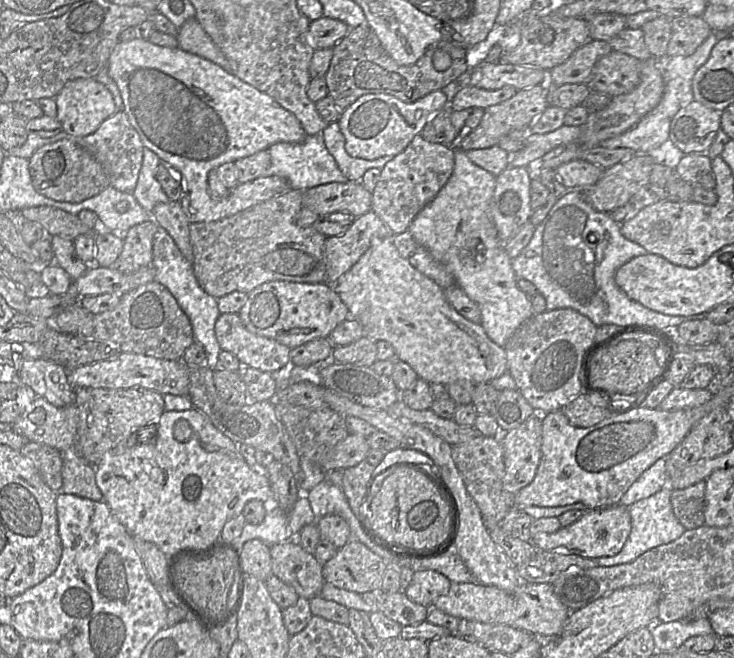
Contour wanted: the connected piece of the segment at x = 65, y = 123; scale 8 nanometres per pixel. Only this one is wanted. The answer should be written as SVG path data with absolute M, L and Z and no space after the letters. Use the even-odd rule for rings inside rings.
M95 78L68 82L54 99L57 105L56 119L61 123L63 131L72 138L94 133L106 119L117 112L111 92Z

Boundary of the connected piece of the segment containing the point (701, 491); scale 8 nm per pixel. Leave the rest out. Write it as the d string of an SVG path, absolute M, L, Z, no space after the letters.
M701 480L690 487L672 491L670 500L673 513L686 530L705 525L705 490L706 480Z

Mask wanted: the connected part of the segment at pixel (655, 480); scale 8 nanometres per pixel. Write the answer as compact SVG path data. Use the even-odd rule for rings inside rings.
M666 458L658 459L650 468L630 486L620 499L619 504L631 506L635 502L648 498L668 486Z

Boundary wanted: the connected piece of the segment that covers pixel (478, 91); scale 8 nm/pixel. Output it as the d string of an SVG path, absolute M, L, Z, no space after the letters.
M465 86L452 100L450 109L461 111L470 108L483 108L499 104L513 97L517 89L506 86L497 90L486 90L483 88Z

